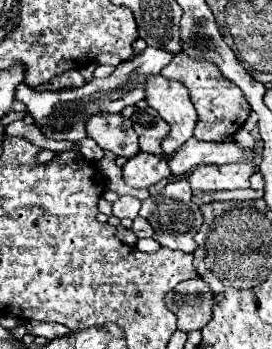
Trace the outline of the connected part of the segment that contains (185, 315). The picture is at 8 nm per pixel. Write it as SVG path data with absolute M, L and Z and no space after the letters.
M185 280L165 298L169 310L177 316L177 328L183 332L201 330L211 320L213 292L201 280Z

